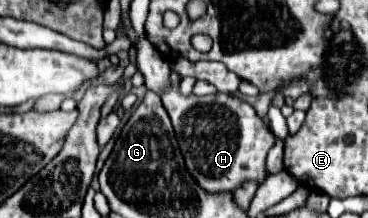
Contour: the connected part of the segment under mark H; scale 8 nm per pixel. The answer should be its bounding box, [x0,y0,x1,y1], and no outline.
[160,83,274,191]

